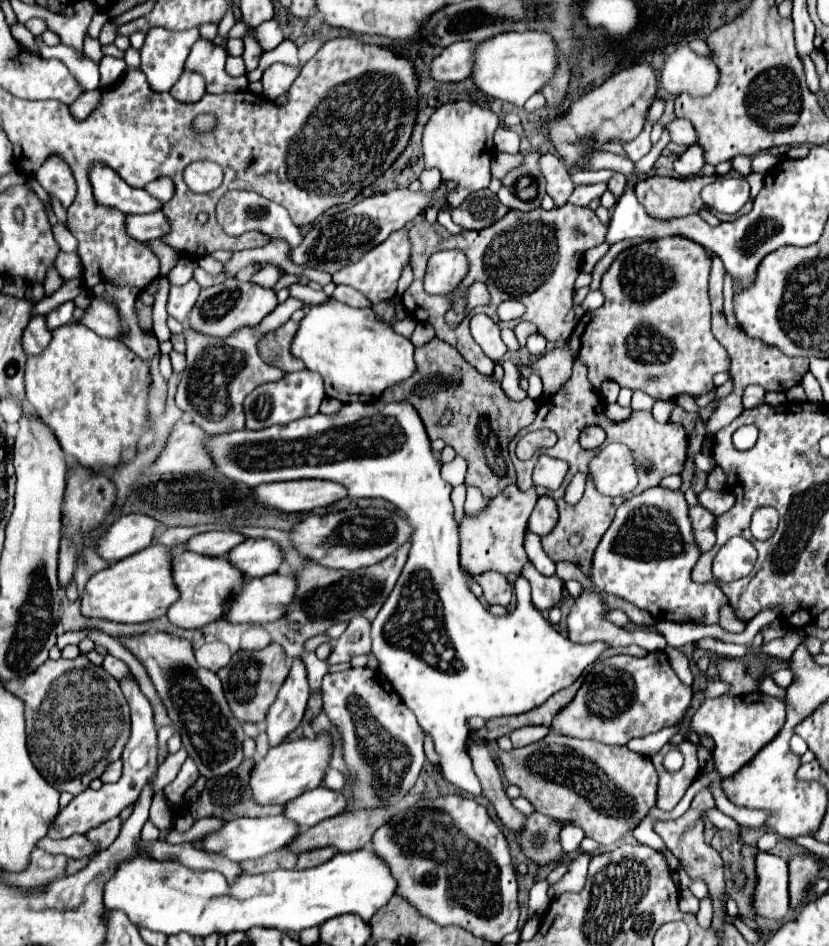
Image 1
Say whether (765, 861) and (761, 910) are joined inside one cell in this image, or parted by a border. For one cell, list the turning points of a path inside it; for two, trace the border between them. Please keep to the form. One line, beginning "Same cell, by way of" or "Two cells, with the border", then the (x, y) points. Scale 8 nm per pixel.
Same cell, by way of (764, 886)

